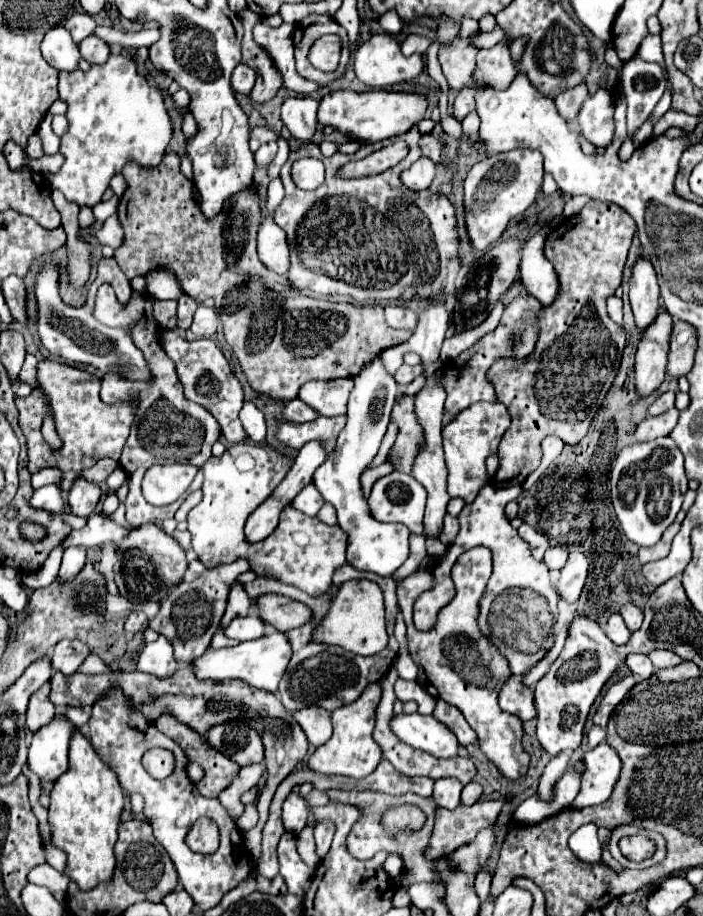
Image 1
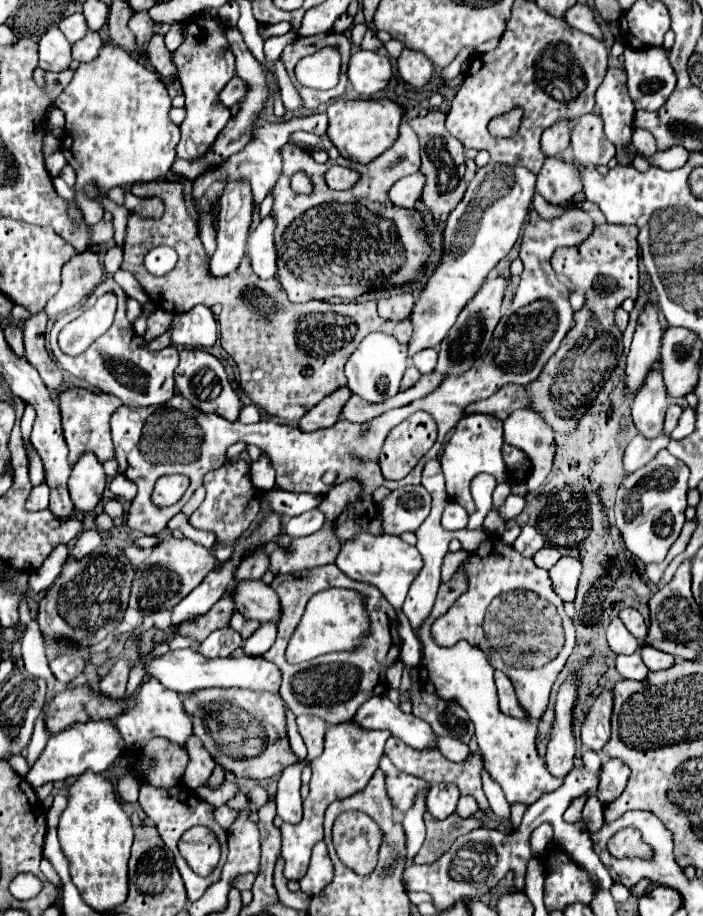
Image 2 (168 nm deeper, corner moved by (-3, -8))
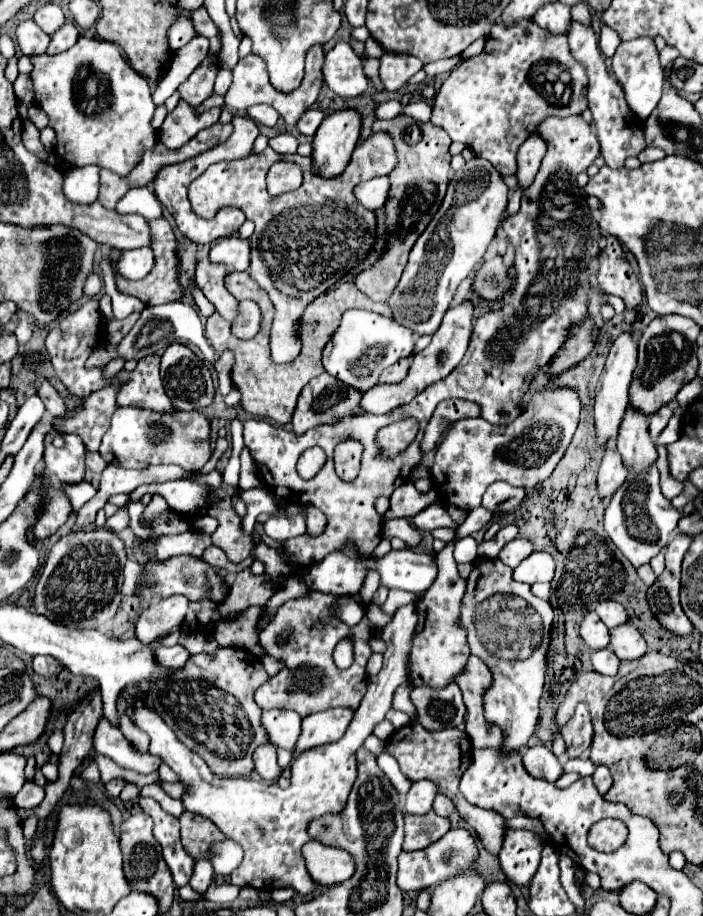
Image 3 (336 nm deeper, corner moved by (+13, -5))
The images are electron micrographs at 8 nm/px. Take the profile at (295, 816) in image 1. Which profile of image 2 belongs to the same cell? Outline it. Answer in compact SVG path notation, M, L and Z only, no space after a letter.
M308 759L296 761L282 771L278 779L278 793L276 793L276 807L278 815L286 823L300 823L302 819L302 799L300 799L300 775L302 769L308 765Z

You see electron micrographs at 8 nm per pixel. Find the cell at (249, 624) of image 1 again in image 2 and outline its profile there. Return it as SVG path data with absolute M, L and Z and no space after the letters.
M226 627L210 633L202 643L196 645L196 651L208 659L216 659L216 657L228 657L240 645L242 645L240 633L236 633L232 627Z

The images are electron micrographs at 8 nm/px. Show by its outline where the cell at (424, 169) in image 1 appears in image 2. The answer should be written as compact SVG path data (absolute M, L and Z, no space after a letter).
M414 173L410 177L402 177L396 185L392 185L392 189L388 191L388 199L398 205L398 207L406 207L412 209L412 205L420 199L420 191L424 187L424 177L420 173Z

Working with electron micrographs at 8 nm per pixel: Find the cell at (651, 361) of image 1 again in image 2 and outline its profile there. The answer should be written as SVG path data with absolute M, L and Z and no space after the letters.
M650 371L640 395L632 403L632 421L644 439L656 439L664 429L664 415L668 409L668 395L658 371Z

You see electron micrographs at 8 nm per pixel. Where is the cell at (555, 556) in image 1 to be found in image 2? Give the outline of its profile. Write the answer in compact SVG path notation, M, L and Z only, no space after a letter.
M542 547L532 557L532 561L542 569L550 569L558 559L560 559L560 551L556 547Z

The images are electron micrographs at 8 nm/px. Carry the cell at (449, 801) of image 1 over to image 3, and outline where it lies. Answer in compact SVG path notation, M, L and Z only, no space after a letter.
M430 780L414 782L408 796L406 796L406 810L410 814L426 814L426 812L430 812L436 794L438 794L438 788Z

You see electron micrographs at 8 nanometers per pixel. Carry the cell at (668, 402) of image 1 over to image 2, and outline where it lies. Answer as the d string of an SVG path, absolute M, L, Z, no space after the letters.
M672 405L672 407L668 409L668 413L666 413L666 423L664 423L664 433L666 433L666 435L674 431L674 427L678 425L678 419L680 419L680 415L682 415L682 407L678 407L678 405Z

